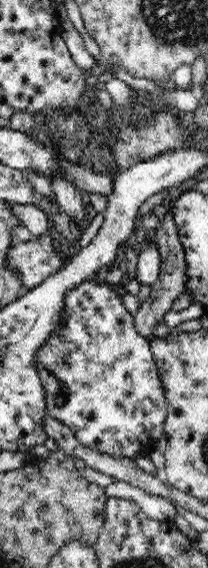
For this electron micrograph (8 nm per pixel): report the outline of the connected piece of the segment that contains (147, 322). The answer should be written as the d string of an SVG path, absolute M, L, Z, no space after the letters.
M171 211L164 215L164 219L160 221L159 227L151 233L149 239L157 246L160 253L160 274L151 284L152 290L149 297L140 305L134 315L135 328L138 329L141 335L147 338L152 337L155 327L164 321L164 314L171 310L171 305L173 305L173 301L177 299L177 296L184 293L187 281L186 255L180 240L177 224L175 224L175 220L171 217Z

